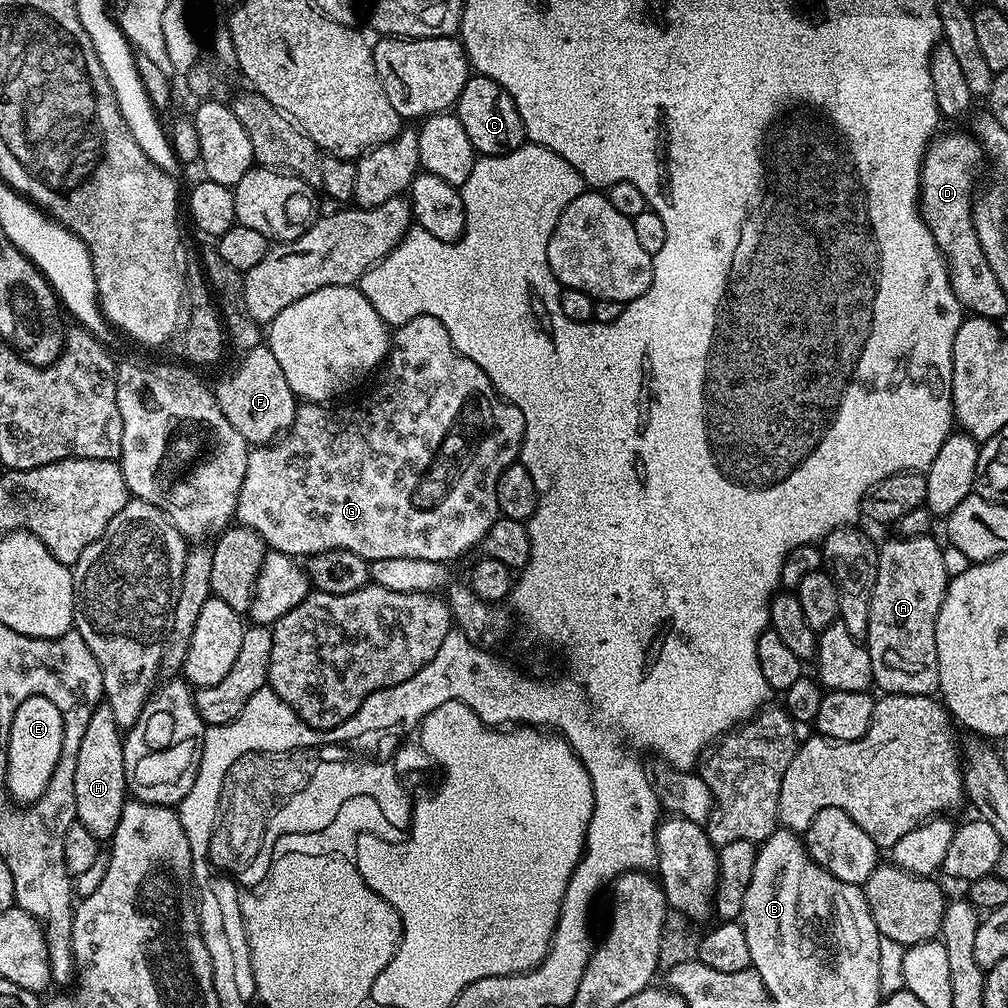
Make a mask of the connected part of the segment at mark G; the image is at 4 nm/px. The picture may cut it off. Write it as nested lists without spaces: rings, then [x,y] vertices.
[[[415,316],[410,322],[399,325],[391,333],[388,358],[375,377],[376,385],[357,404],[344,404],[341,408],[304,402],[297,407],[291,428],[270,444],[253,447],[246,462],[246,478],[242,478],[242,490],[238,494],[235,519],[241,525],[257,532],[271,551],[281,552],[293,558],[316,556],[329,548],[341,548],[358,554],[369,562],[378,558],[422,558],[430,562],[456,560],[463,552],[483,541],[484,535],[494,526],[500,516],[498,506],[498,478],[502,470],[517,463],[520,443],[524,440],[524,419],[522,410],[497,392],[486,378],[482,366],[470,362],[450,342],[446,326],[438,318]]]

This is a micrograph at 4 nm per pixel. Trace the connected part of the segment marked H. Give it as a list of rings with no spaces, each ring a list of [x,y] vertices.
[[[101,702],[90,714],[90,724],[86,726],[86,734],[82,734],[82,746],[78,746],[78,766],[74,770],[76,820],[90,830],[96,840],[111,841],[118,818],[122,818],[127,792],[122,729],[114,722],[114,710],[110,710],[108,703]]]

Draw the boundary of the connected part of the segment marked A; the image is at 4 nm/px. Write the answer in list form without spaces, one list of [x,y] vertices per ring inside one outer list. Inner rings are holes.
[[[893,535],[893,540],[888,540],[878,548],[878,559],[876,561],[876,581],[874,590],[870,598],[870,622],[868,623],[868,634],[866,637],[866,647],[870,654],[872,663],[872,679],[875,687],[884,694],[910,694],[911,696],[932,696],[939,689],[940,679],[938,678],[938,650],[936,649],[936,619],[938,610],[942,606],[942,598],[948,589],[950,577],[946,574],[946,565],[942,562],[944,548],[938,541],[932,540],[931,535],[926,536],[902,536]]]

